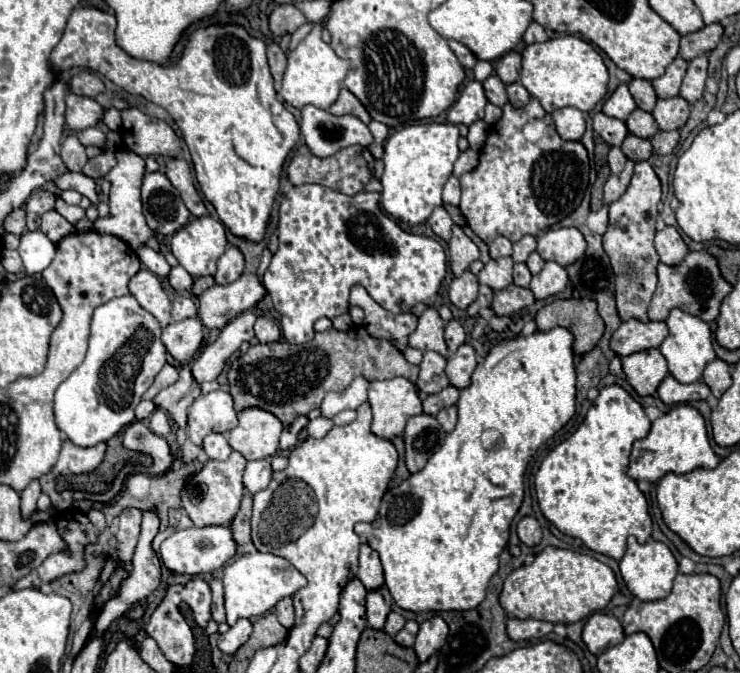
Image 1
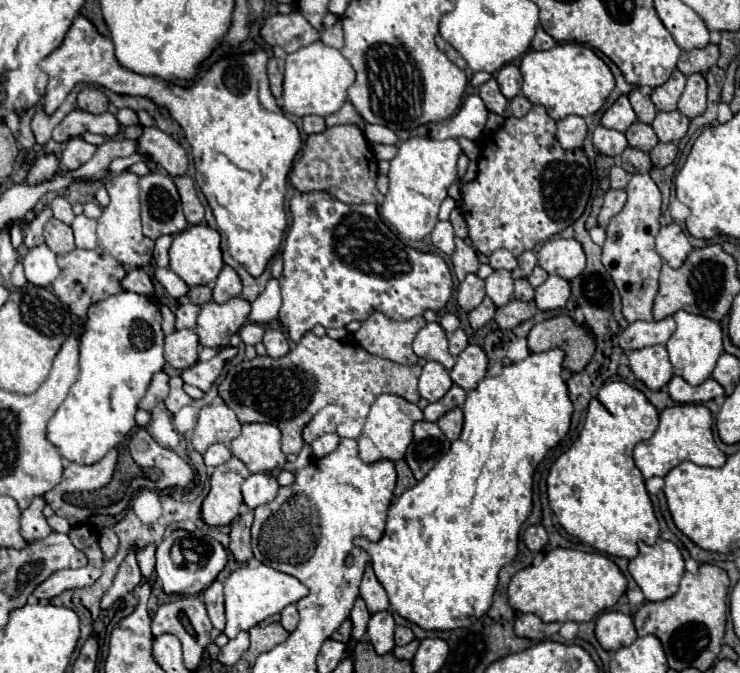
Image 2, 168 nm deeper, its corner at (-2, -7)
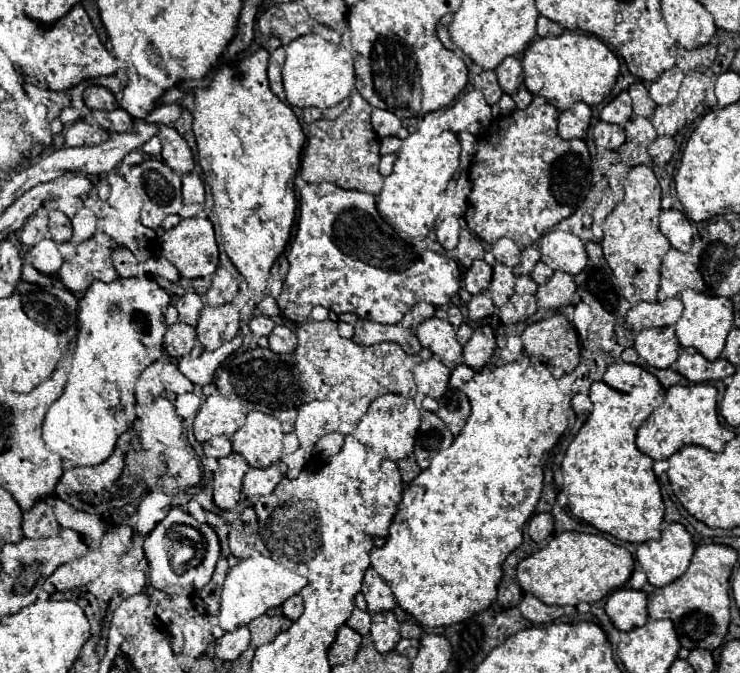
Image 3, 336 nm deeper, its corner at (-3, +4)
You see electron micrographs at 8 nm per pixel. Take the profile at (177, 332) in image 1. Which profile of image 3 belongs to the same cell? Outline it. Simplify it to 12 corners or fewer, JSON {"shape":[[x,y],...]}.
{"shape":[[177,321],[167,325],[165,347],[173,357],[193,351],[197,331]]}

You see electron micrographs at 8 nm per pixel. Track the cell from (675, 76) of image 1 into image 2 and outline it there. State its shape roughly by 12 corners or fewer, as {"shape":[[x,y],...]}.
{"shape":[[674,70],[666,84],[652,90],[654,106],[676,110],[686,76]]}

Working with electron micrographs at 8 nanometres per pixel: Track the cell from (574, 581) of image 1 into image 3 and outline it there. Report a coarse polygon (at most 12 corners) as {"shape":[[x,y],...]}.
{"shape":[[565,531],[517,565],[545,605],[599,601],[633,559],[599,535]]}

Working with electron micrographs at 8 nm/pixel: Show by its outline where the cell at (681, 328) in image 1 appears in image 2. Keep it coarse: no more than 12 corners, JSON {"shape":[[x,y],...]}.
{"shape":[[676,312],[666,342],[674,374],[692,386],[712,376],[722,326]]}

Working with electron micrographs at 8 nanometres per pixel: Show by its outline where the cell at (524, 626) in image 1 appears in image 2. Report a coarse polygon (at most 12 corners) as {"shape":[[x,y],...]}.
{"shape":[[518,614],[516,634],[546,640],[560,630],[560,622],[542,622],[536,614]]}

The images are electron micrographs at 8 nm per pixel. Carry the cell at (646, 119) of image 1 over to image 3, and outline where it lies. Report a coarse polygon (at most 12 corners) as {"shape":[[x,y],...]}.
{"shape":[[641,115],[625,121],[631,141],[643,145],[659,135],[653,123]]}

